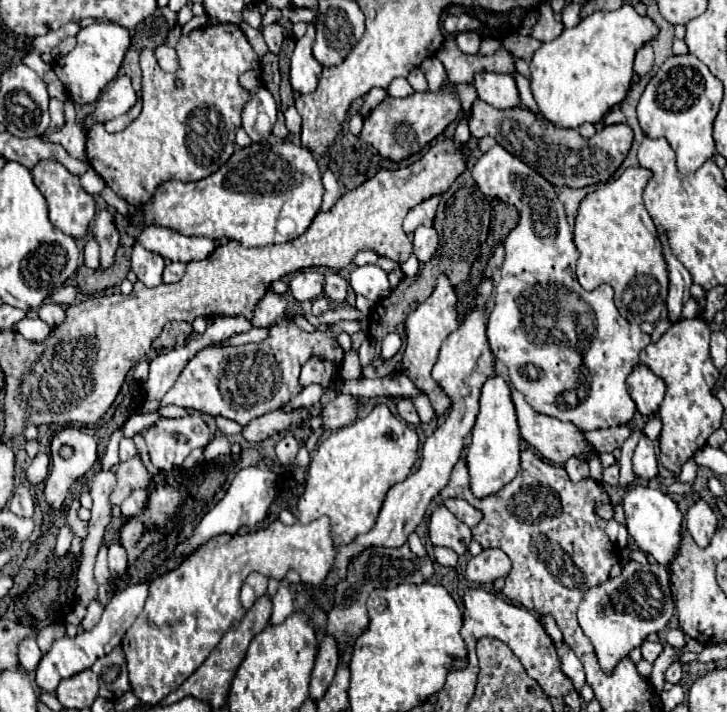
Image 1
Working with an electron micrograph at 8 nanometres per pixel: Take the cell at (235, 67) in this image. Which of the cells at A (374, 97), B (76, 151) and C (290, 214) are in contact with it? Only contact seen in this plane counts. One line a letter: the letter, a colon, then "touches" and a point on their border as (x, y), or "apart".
A: apart
B: touches (85, 147)
C: touches (187, 181)

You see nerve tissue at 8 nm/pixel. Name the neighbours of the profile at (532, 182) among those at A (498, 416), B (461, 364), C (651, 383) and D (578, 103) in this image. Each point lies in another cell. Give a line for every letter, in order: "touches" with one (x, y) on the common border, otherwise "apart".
A: touches (508, 380)
B: touches (488, 343)
C: touches (627, 389)
D: apart

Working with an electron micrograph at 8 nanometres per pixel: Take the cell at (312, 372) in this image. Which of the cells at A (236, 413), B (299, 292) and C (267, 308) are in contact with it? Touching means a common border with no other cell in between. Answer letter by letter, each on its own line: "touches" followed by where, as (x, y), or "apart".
A: touches (307, 361)
B: apart
C: apart

